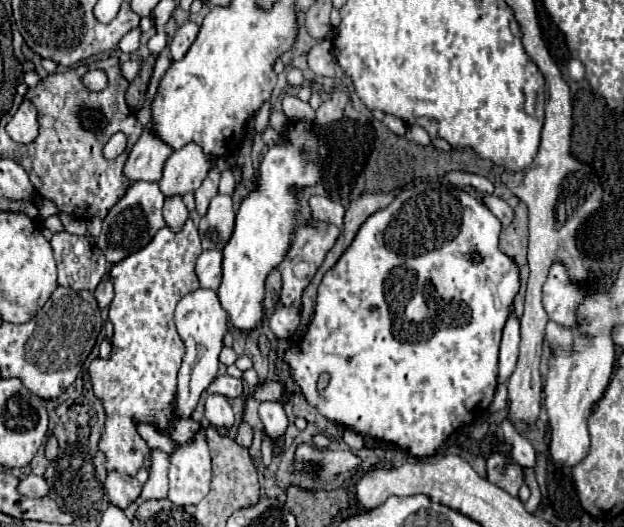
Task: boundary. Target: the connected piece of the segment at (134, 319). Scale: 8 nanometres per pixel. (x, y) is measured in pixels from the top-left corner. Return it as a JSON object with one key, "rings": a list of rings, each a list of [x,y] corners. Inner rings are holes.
{"rings":[[[189,218],[181,232],[171,232],[167,226],[161,228],[155,238],[139,252],[127,256],[123,262],[111,266],[109,274],[115,284],[115,298],[109,306],[109,320],[113,322],[113,348],[109,358],[97,358],[89,366],[89,376],[93,384],[93,394],[103,402],[105,410],[105,426],[99,438],[99,450],[105,454],[107,472],[121,472],[125,476],[135,476],[141,468],[151,468],[151,448],[137,432],[137,422],[151,424],[159,428],[167,438],[175,442],[175,450],[169,454],[169,500],[177,506],[199,504],[207,492],[211,482],[211,456],[207,448],[207,440],[203,436],[203,426],[193,418],[179,418],[173,408],[175,392],[177,392],[177,372],[181,368],[181,360],[185,354],[185,346],[175,330],[173,312],[177,302],[195,292],[199,288],[199,280],[195,274],[195,262],[201,254],[201,240],[197,226]]]}

